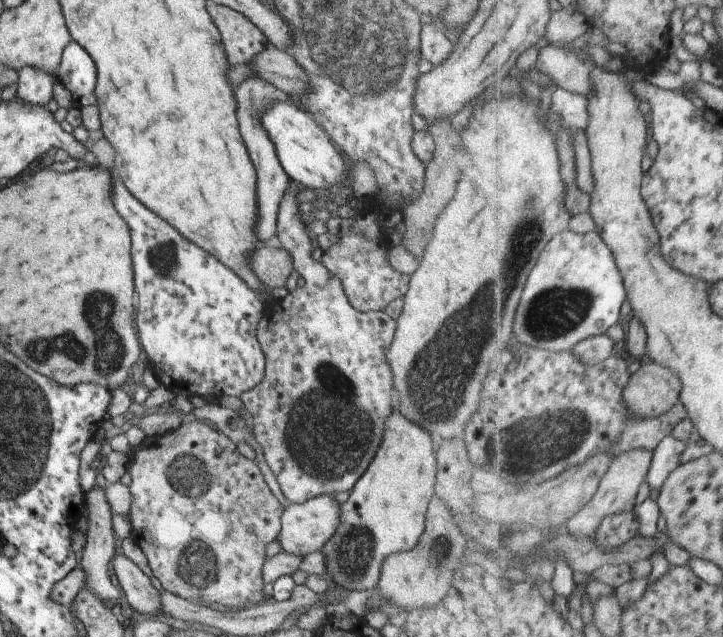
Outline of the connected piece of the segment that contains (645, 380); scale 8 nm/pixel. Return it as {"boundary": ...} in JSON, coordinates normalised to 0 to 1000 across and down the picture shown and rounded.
{"boundary":[[[902,568],[874,587],[863,612],[869,644],[884,658],[905,658],[927,645],[941,628],[943,597],[935,582]]]}

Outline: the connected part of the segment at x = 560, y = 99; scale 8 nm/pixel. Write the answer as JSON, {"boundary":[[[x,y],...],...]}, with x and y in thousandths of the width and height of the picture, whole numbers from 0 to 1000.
{"boundary":[[[772,141],[766,148],[766,173],[777,182],[776,196],[787,212],[794,204],[811,207],[815,195],[813,154],[801,146]]]}

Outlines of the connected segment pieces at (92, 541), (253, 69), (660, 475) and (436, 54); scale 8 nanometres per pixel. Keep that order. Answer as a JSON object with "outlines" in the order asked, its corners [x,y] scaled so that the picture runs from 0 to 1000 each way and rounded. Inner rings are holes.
{"outlines":[[[[130,760],[129,766],[119,772],[118,793],[120,801],[118,815],[122,827],[118,832],[119,846],[116,848],[111,887],[119,901],[119,926],[134,934],[140,942],[142,939],[163,942],[166,937],[165,926],[151,914],[151,904],[148,904],[148,889],[151,889],[151,879],[156,876],[159,867],[159,838],[155,834],[152,818],[155,804],[151,790],[147,786],[144,769]]],[[[372,66],[365,69],[365,77],[347,97],[320,107],[322,110],[314,113],[314,122],[325,135],[344,118],[355,118],[407,159],[416,157],[427,141],[427,124],[415,99],[402,83],[380,75]]],[[[925,683],[905,706],[905,721],[895,755],[906,776],[920,760],[925,746],[942,730],[942,716],[950,706],[952,699],[953,694],[938,691],[934,684]]],[[[599,35],[581,39],[578,58],[581,91],[591,94],[599,104],[613,97],[624,82],[624,66]]]]}

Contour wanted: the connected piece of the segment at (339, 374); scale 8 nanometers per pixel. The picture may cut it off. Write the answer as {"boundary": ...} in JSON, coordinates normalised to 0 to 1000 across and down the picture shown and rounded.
{"boundary":[[[400,283],[398,294],[390,305],[383,325],[379,369],[380,374],[383,374],[383,380],[386,380],[386,386],[402,403],[404,421],[412,429],[412,433],[419,436],[419,449],[409,451],[407,455],[400,457],[390,469],[379,471],[372,480],[367,480],[364,493],[354,509],[354,532],[365,556],[365,589],[361,600],[355,601],[355,606],[335,615],[329,622],[340,650],[347,653],[349,670],[346,672],[346,678],[353,694],[358,697],[364,719],[378,743],[378,747],[380,747],[380,754],[391,779],[394,779],[401,790],[418,790],[426,782],[433,782],[433,779],[438,777],[454,776],[462,779],[467,772],[474,772],[474,769],[484,771],[491,755],[502,744],[505,733],[516,719],[528,689],[531,656],[535,655],[538,644],[541,644],[542,584],[534,567],[534,553],[542,535],[545,515],[548,513],[548,505],[538,499],[530,487],[498,488],[497,485],[488,484],[474,458],[469,438],[461,433],[444,414],[444,410],[430,405],[427,400],[432,392],[430,377],[425,369],[423,350],[414,338],[414,330],[420,328],[422,323],[412,320],[408,312],[414,300],[415,297],[411,290]]]}

